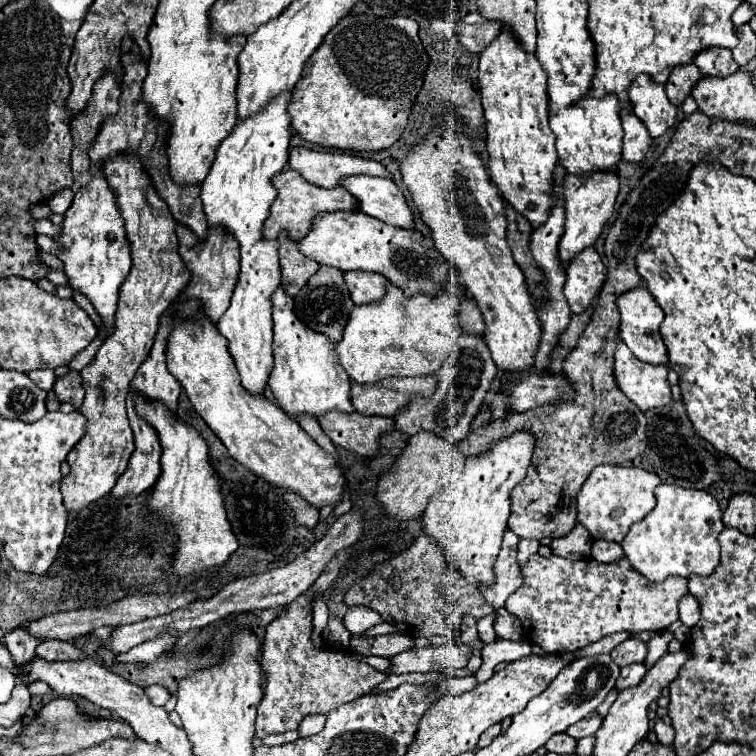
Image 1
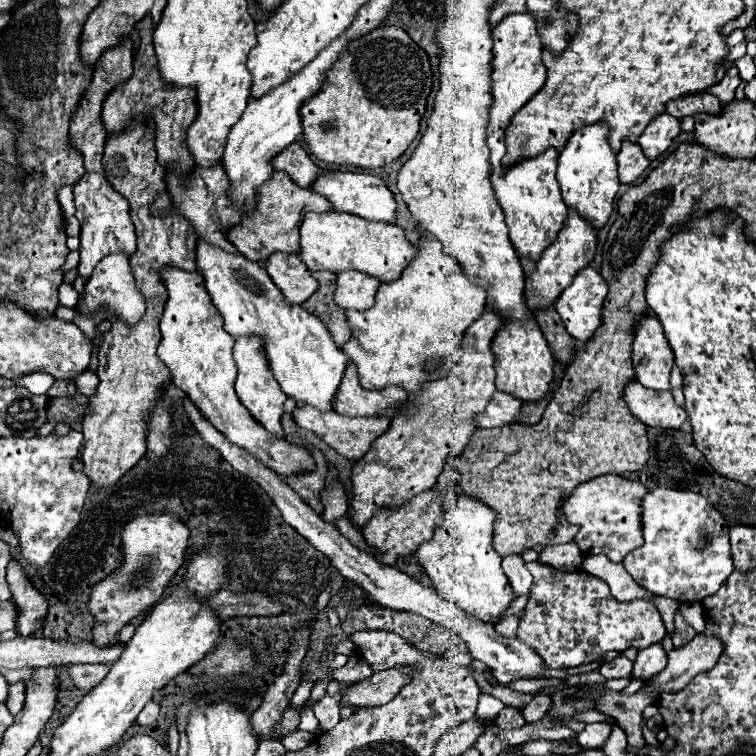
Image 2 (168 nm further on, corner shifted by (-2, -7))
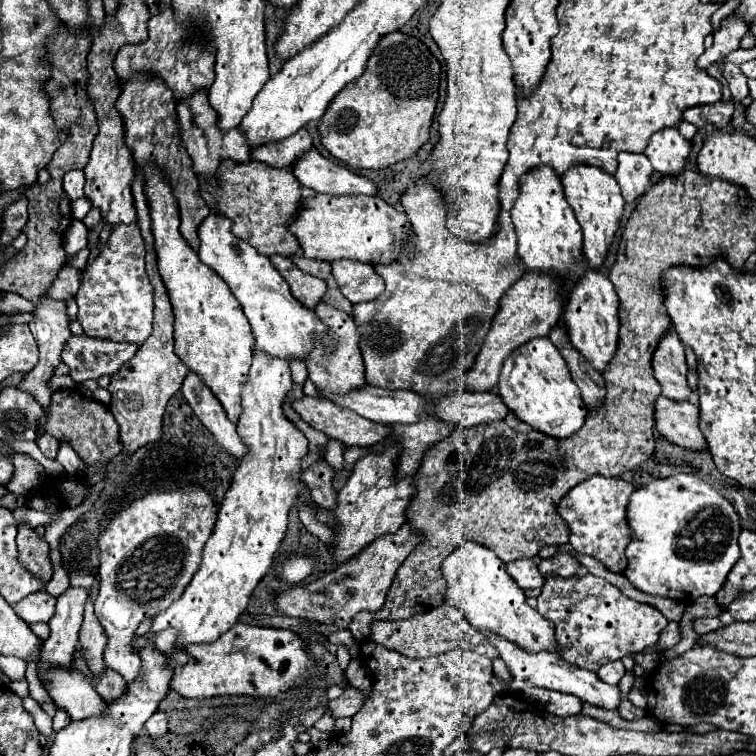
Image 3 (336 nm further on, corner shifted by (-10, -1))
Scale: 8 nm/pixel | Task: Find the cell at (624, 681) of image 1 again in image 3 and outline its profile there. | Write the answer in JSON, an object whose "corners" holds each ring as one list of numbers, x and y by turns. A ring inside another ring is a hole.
{"corners":[[670,622,670,624,666,626,666,630,660,634,656,646,658,646,658,650,662,652,662,650,668,650,668,648,674,648,674,646,678,644,678,640,680,640,678,624,676,624,676,622]]}

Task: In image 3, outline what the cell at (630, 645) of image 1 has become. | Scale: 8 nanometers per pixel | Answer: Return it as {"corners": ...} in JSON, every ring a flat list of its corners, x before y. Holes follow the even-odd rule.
{"corners":[[616,660,616,662,608,662,608,664,604,664,600,670,598,670,598,676,604,680,604,682,608,682,608,684,618,684,620,682,620,678,624,676,624,664,622,664,622,660]]}

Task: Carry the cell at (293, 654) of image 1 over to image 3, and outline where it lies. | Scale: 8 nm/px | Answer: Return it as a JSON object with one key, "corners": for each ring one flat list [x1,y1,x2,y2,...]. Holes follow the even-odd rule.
{"corners":[[328,708,326,712,324,712,324,718,320,718,320,722,316,722,316,730,322,730,322,732,332,732,334,730,334,726,336,726,336,720,332,718,332,710]]}

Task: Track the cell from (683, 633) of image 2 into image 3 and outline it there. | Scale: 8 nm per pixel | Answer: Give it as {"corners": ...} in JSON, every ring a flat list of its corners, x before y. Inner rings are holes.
{"corners":[[696,618,692,622,694,622,694,632,698,632,698,634,706,634,706,632,712,632,722,626,722,622,718,618]]}

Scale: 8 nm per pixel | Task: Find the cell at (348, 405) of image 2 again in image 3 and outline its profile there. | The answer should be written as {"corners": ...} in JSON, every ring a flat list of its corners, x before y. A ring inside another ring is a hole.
{"corners":[[320,302,316,306,316,314,340,338,340,350,332,352,332,354,324,354,324,350,320,350,320,346,318,346,306,360,308,378,324,394,348,394,348,392,352,392,360,386,366,386,366,382,364,382,364,360,362,360,362,354,360,354,360,348,358,348,360,334,358,334,358,328,356,328,354,320,348,314,326,306,324,302]]}

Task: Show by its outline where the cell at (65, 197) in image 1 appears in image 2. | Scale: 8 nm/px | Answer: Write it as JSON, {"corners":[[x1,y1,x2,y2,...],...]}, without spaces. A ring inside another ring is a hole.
{"corners":[[62,186,58,190,58,202,62,206,62,212,66,218,74,216,74,196,72,196,72,186]]}

